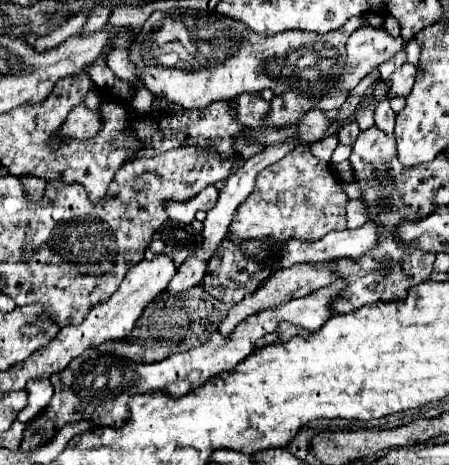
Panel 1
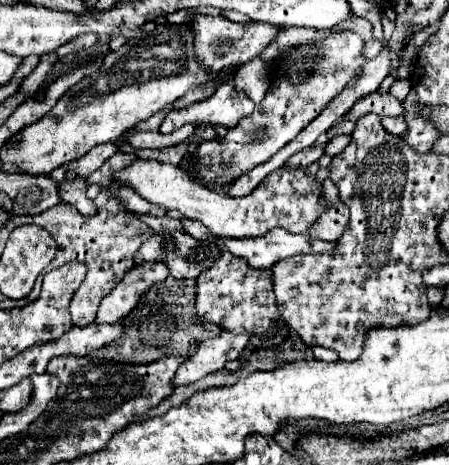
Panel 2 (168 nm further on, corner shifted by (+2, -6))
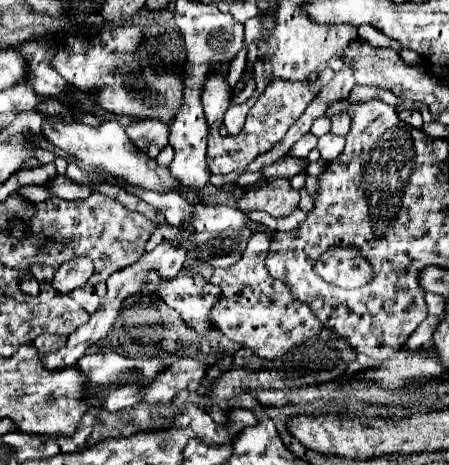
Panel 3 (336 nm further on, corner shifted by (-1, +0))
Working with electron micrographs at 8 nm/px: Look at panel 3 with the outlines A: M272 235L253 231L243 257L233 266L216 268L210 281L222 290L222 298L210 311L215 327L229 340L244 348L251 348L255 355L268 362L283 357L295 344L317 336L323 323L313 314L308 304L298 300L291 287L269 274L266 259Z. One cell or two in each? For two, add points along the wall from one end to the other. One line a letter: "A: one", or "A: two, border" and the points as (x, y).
A: one

